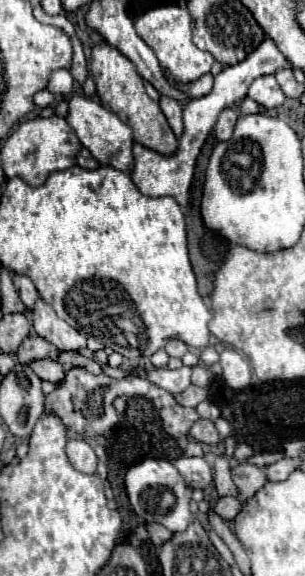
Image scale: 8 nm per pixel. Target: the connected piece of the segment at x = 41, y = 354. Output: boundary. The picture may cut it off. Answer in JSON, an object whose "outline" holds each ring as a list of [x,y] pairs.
{"outline":[[[30,335],[20,345],[16,355],[22,365],[30,365],[32,361],[38,361],[38,359],[56,359],[56,355],[60,355],[60,349],[56,349],[52,343],[48,343],[38,335]]]}

